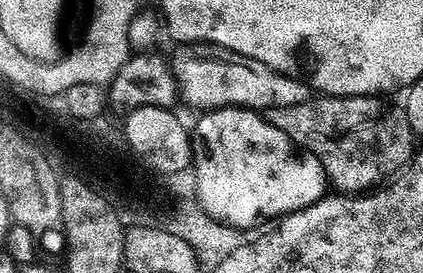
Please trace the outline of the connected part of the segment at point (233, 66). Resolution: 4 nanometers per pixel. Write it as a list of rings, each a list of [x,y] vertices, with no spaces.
[[[184,44],[173,52],[170,57],[170,69],[175,79],[175,89],[178,98],[186,105],[193,106],[196,112],[221,110],[224,106],[243,106],[245,110],[264,112],[275,106],[289,106],[306,102],[310,97],[310,91],[303,82],[297,82],[295,78],[287,78],[274,68],[262,64],[258,60],[246,60],[238,52],[230,52],[221,46],[211,44]]]

